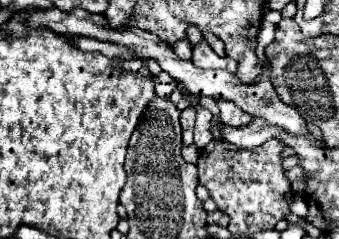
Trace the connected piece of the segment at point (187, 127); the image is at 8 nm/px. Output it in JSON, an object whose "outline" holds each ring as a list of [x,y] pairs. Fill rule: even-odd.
{"outline":[[[188,106],[186,110],[182,110],[182,116],[180,116],[180,124],[182,124],[182,134],[184,134],[184,146],[192,144],[194,120],[196,120],[196,108],[194,108],[194,106]]]}

